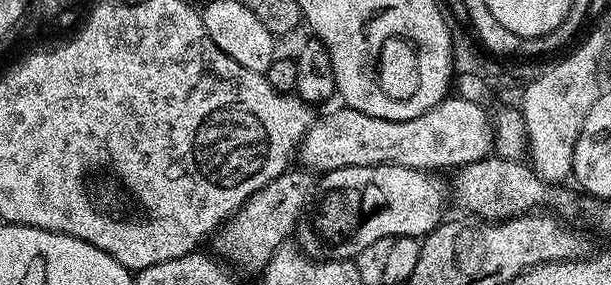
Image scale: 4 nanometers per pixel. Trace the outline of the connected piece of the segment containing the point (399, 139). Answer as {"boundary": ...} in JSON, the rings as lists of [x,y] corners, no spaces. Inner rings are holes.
{"boundary":[[[445,97],[441,103],[434,105],[434,109],[430,109],[426,113],[422,113],[418,117],[410,117],[406,121],[390,121],[389,119],[383,119],[382,117],[370,117],[366,113],[361,111],[355,111],[353,107],[347,105],[341,106],[341,111],[332,111],[329,115],[324,115],[315,120],[309,131],[304,135],[304,139],[301,141],[298,148],[298,163],[301,168],[307,169],[312,173],[327,173],[329,171],[337,171],[338,169],[346,169],[347,167],[377,167],[378,165],[402,165],[403,167],[409,167],[410,169],[418,169],[419,171],[431,171],[433,173],[444,173],[447,167],[451,169],[459,169],[470,165],[474,161],[482,161],[489,158],[493,154],[492,142],[494,141],[494,133],[492,132],[493,120],[484,116],[485,108],[481,105],[474,104],[472,101],[466,101],[459,97]]]}

